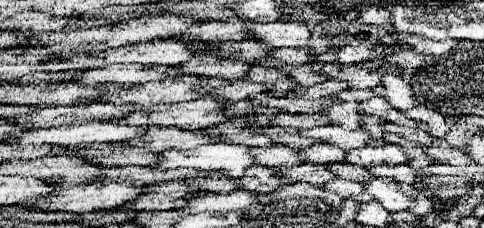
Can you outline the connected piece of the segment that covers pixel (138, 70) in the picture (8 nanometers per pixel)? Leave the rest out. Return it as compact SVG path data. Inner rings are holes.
M113 64L107 68L93 68L85 74L77 76L77 82L83 84L101 84L101 82L117 82L117 84L145 84L151 80L165 80L173 76L183 76L177 66L163 64Z

